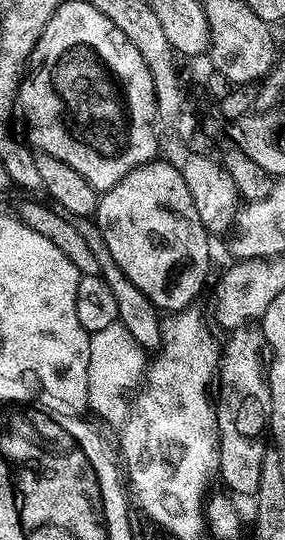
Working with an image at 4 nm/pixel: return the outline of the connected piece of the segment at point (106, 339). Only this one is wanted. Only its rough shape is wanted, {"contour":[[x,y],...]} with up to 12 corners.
{"contour":[[121,322],[94,331],[88,410],[115,429],[147,355]]}

